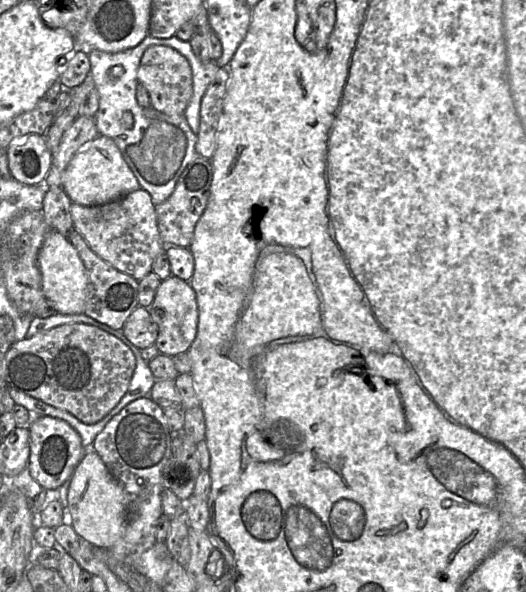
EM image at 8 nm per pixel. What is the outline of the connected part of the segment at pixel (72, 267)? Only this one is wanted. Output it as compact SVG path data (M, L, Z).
M50 229L39 250L37 261L44 297L54 304L57 313L67 315L84 313L88 274L70 240L58 231Z

